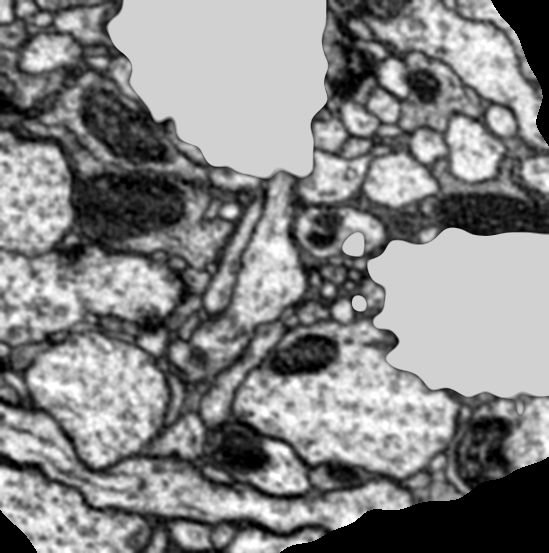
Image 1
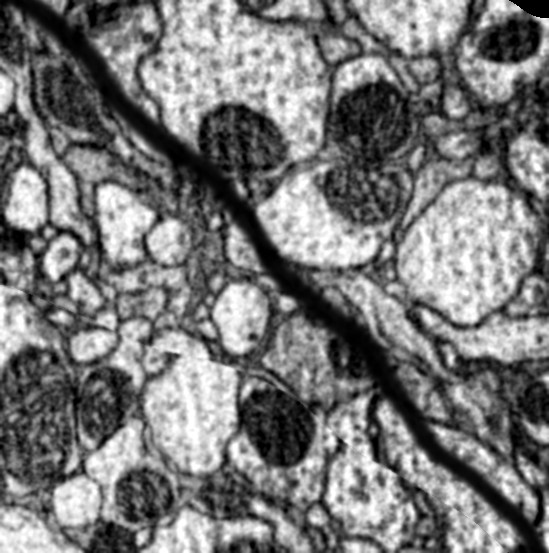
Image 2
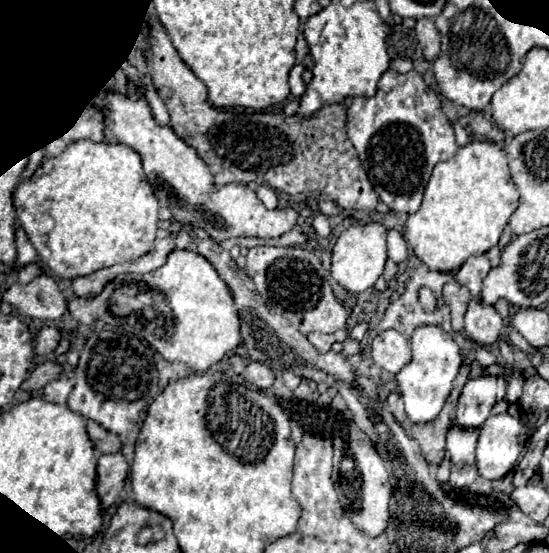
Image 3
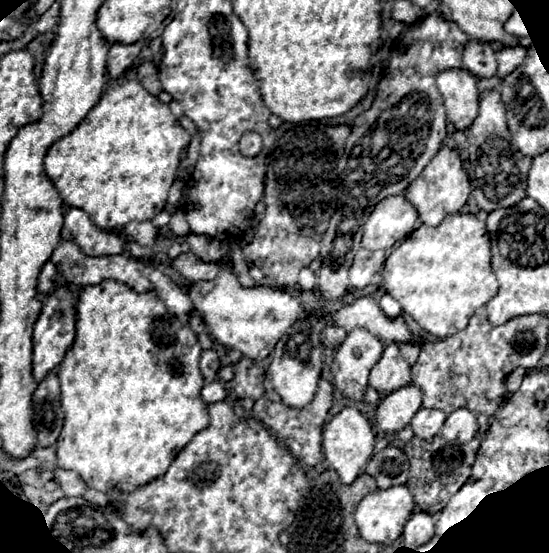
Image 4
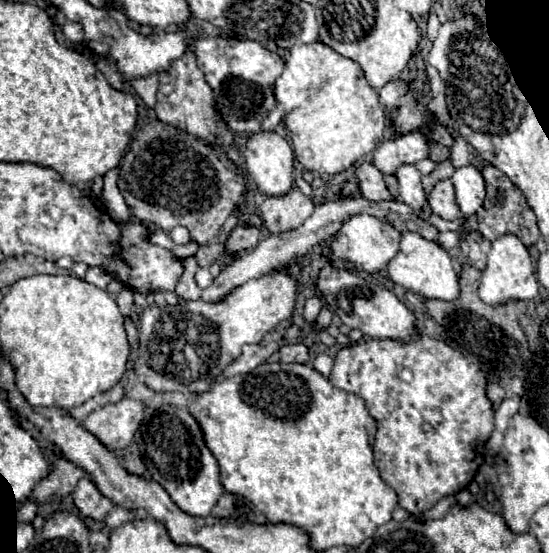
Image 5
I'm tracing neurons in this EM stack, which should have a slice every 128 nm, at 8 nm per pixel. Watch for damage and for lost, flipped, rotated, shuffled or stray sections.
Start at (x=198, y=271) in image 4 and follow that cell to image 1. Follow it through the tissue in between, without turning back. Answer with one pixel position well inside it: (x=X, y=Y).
(x=216, y=298)

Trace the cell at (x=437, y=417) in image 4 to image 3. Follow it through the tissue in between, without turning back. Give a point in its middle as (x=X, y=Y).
(x=482, y=322)

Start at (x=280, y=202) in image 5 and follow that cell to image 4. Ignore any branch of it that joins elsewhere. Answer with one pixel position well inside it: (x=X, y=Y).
(x=367, y=262)

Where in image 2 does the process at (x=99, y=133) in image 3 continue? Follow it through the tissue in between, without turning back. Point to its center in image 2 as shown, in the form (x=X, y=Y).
(x=531, y=301)

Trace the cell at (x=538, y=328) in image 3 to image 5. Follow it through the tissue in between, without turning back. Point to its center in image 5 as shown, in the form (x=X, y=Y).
(x=389, y=155)

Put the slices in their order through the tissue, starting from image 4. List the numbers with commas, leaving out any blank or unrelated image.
4, 1, 5, 2, 3

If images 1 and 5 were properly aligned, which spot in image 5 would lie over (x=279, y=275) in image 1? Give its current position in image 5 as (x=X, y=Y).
(x=281, y=308)

